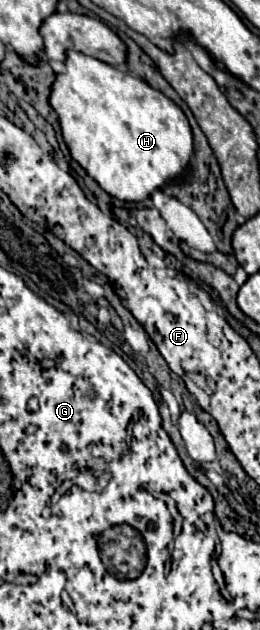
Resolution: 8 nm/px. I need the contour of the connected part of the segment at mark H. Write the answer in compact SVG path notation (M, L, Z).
M68 52L66 72L52 84L52 108L56 108L60 128L72 158L92 176L110 196L126 202L144 202L156 190L170 182L186 182L186 170L192 158L192 130L186 114L160 90L144 84L110 64L104 64L82 52Z

